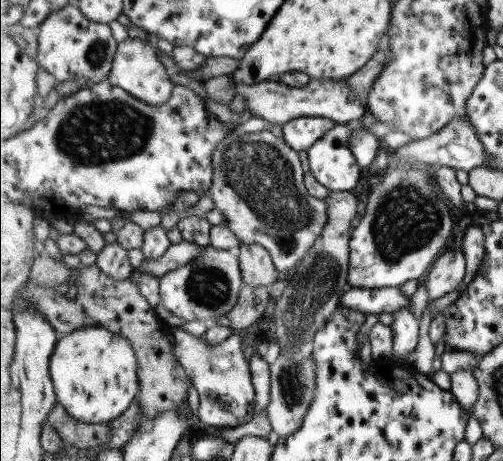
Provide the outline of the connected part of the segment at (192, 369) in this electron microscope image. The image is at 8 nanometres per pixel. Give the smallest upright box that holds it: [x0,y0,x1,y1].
[168,327,257,428]

